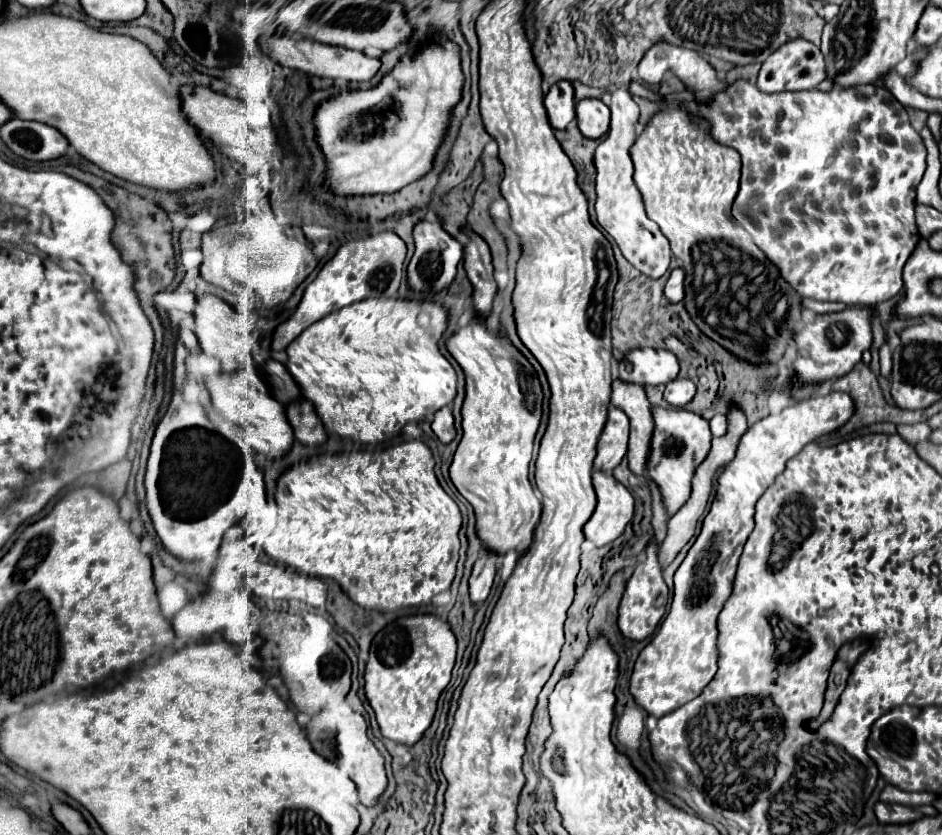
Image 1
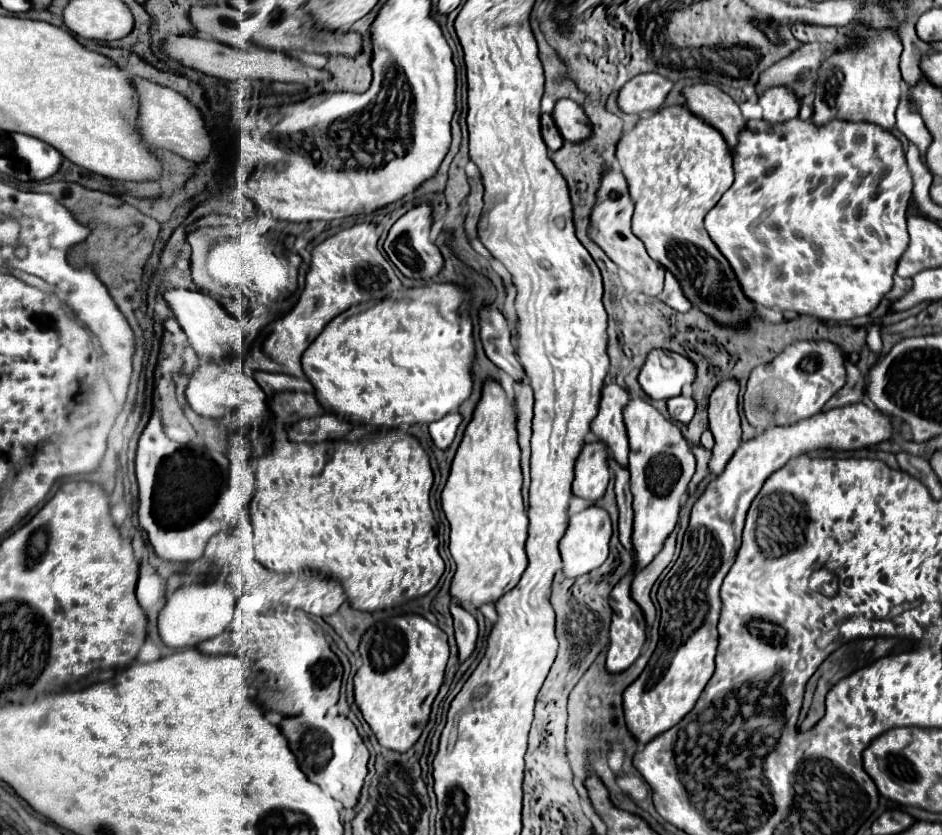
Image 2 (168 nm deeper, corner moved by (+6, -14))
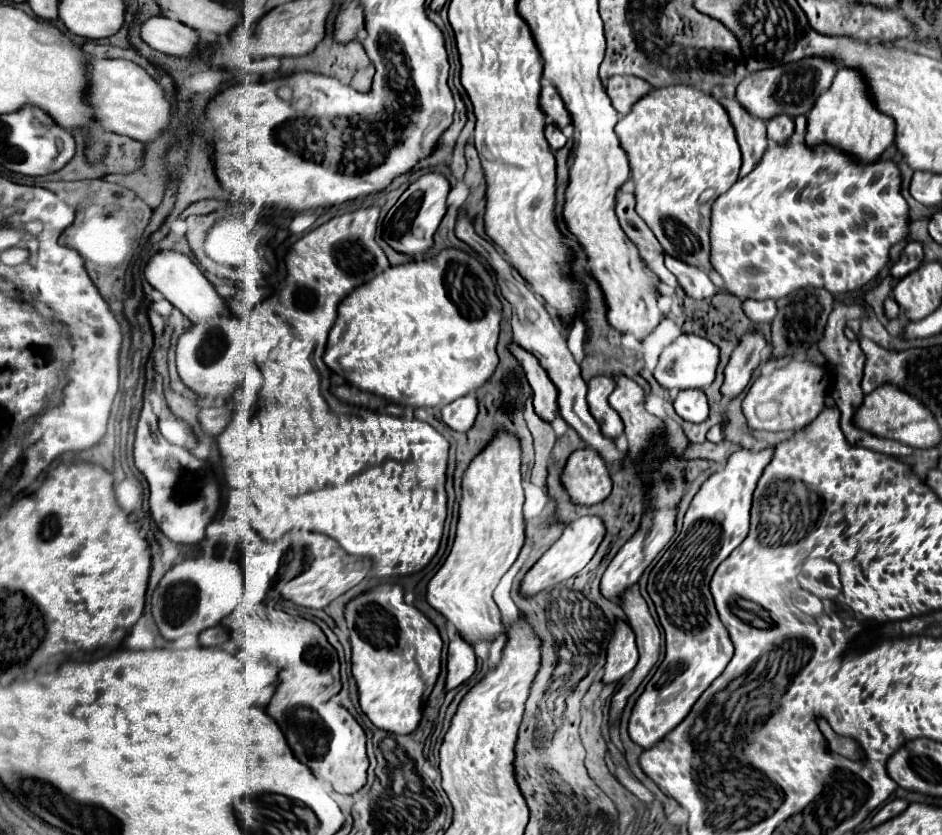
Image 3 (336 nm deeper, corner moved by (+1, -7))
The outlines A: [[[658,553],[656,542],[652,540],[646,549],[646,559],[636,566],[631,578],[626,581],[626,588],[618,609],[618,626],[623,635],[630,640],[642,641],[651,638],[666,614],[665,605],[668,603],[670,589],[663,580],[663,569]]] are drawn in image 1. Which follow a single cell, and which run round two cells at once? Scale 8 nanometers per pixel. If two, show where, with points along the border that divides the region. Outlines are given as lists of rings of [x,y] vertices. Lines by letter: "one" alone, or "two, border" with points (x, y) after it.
A: one

